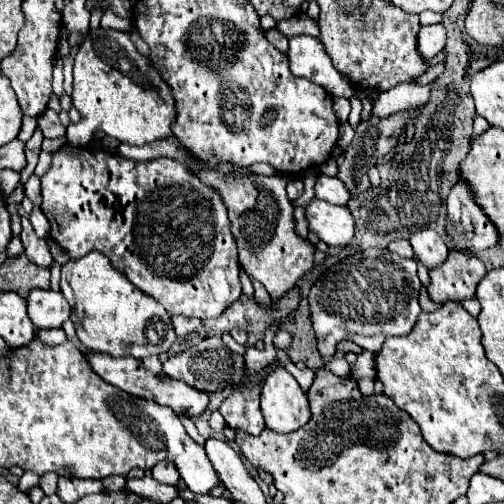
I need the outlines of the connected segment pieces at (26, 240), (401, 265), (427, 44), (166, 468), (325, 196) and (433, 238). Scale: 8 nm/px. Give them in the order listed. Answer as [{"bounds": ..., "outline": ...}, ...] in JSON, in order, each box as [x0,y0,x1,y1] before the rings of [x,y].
[{"bounds":[19,216,53,266],"outline":[[[21,216],[19,220],[21,220],[21,228],[23,228],[21,230],[21,240],[23,240],[23,248],[25,248],[25,254],[29,256],[29,260],[35,262],[37,266],[51,266],[53,256],[51,256],[47,240],[37,238],[31,222],[25,216]]]},{"bounds":[309,250,421,358],"outline":[[[365,250],[331,266],[309,292],[311,320],[321,358],[333,356],[335,344],[341,340],[353,340],[363,350],[377,354],[389,336],[411,334],[421,314],[417,302],[419,286],[417,264],[387,250]]]},{"bounds":[417,24,447,58],"outline":[[[433,24],[433,26],[423,26],[417,36],[417,44],[421,48],[421,54],[427,58],[437,56],[445,48],[447,40],[447,30],[443,24]]]},{"bounds":[151,462,179,486],"outline":[[[159,462],[159,464],[155,464],[153,470],[151,470],[151,474],[153,474],[153,478],[155,478],[157,482],[161,482],[161,484],[171,484],[171,486],[175,486],[175,484],[179,482],[179,472],[177,472],[177,468],[173,466],[173,462]]]},{"bounds":[315,174,351,206],"outline":[[[321,174],[317,178],[315,196],[319,200],[325,200],[325,202],[337,204],[337,206],[347,206],[349,198],[351,198],[347,186],[339,178],[331,178],[331,176],[325,176],[325,174]]]},{"bounds":[411,230,449,266],"outline":[[[419,230],[411,238],[411,246],[415,256],[425,264],[425,266],[439,266],[447,254],[449,248],[441,240],[441,236],[435,230]]]}]

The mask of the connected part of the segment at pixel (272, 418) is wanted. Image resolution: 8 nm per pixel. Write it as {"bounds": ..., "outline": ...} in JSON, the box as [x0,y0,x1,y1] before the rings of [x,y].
{"bounds":[261,368,309,432],"outline":[[[283,368],[267,374],[261,388],[261,412],[265,426],[277,432],[299,430],[309,422],[309,402],[297,380]]]}

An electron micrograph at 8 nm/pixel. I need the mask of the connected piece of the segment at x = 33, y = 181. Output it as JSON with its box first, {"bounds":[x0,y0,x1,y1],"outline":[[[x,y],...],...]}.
{"bounds":[25,174,41,206],"outline":[[[33,174],[33,176],[25,182],[25,196],[27,196],[35,206],[41,204],[41,184],[39,184],[39,176],[37,176],[37,174]]]}

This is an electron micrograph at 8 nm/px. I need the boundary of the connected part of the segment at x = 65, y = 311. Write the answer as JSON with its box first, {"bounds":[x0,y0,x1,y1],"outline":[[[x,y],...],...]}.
{"bounds":[27,290,71,330],"outline":[[[33,290],[27,296],[27,312],[37,330],[59,328],[71,314],[71,308],[61,292]]]}

